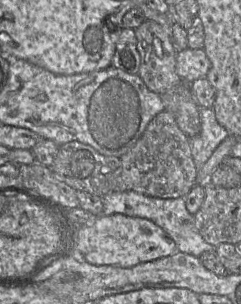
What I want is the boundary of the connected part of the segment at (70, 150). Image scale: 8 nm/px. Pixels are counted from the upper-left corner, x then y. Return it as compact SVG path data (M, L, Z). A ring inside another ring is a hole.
M167 110L161 111L149 122L137 143L121 157L105 156L87 144L71 141L60 145L58 154L49 168L57 178L76 191L84 191L99 197L111 192L128 190L157 198L186 197L196 184L198 172L190 150L190 138L178 127L174 116Z

